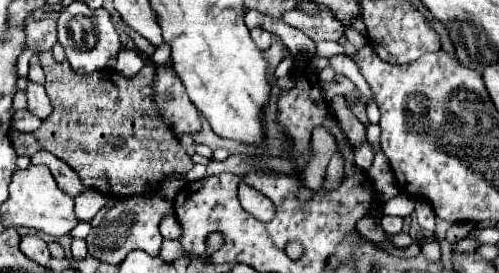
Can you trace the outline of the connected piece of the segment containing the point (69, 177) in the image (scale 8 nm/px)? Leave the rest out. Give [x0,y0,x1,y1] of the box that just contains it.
[30,151,88,197]

